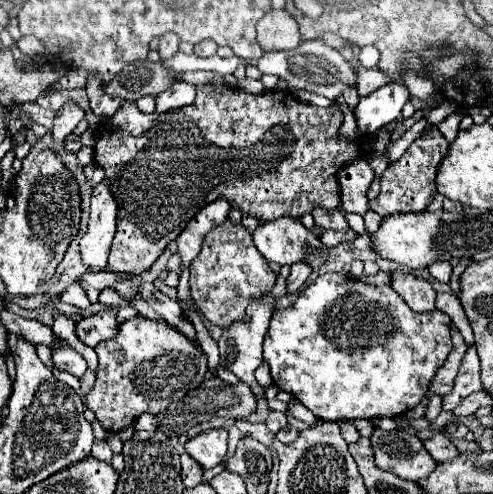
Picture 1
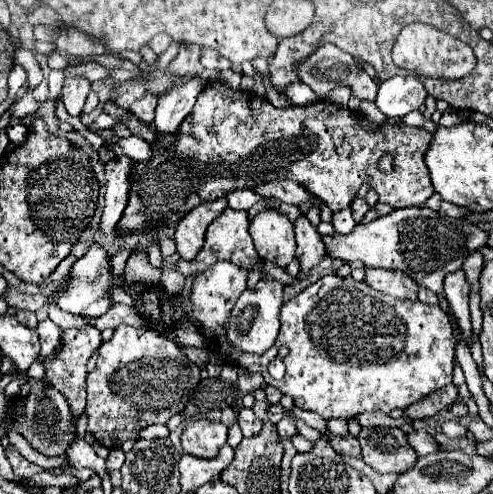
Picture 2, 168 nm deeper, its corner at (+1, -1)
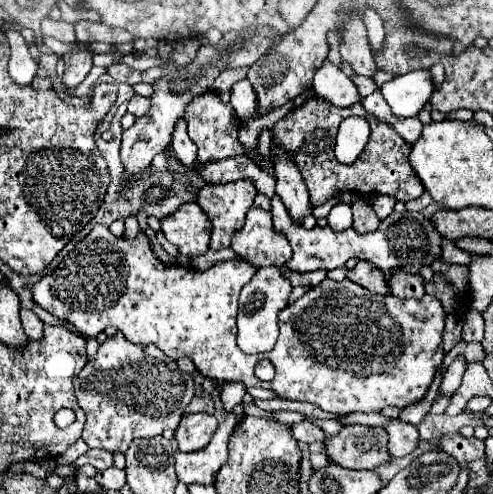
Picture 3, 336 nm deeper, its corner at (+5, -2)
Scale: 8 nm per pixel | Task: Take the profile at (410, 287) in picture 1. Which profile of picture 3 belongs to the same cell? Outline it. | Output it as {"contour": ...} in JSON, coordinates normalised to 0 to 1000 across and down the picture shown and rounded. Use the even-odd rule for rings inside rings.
{"contour":[[[730,526],[722,534],[722,543],[706,547],[706,563],[730,579],[738,579],[742,587],[755,587],[755,591],[771,591],[771,595],[787,595],[791,583],[787,583],[787,571],[779,567],[779,555],[755,538],[751,530],[738,530]]]}

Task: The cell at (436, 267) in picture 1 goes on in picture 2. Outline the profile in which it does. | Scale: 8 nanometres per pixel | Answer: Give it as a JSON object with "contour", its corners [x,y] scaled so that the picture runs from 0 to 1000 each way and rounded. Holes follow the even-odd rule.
{"contour":[[[937,545],[909,553],[901,565],[901,597],[917,621],[917,634],[933,658],[937,686],[945,698],[957,698],[957,654],[953,654],[953,621],[949,621],[949,601],[953,601],[953,573],[945,569],[945,557]]]}

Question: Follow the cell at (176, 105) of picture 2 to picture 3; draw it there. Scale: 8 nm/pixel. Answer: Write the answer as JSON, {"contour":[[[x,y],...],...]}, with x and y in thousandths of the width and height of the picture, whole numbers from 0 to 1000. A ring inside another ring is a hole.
{"contour":[[[361,239],[357,251],[361,255],[349,267],[345,296],[353,300],[353,308],[357,308],[365,328],[373,328],[377,336],[394,336],[398,332],[398,296],[394,296],[394,287],[385,283],[385,275],[377,267],[377,243]]]}

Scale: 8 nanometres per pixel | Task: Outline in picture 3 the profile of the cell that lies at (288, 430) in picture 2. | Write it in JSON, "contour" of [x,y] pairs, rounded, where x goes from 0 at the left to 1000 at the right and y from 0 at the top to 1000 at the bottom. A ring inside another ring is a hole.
{"contour":[[[609,854],[609,858],[592,858],[588,874],[600,879],[596,887],[604,887],[604,895],[637,895],[637,891],[661,891],[661,879],[633,854]]]}

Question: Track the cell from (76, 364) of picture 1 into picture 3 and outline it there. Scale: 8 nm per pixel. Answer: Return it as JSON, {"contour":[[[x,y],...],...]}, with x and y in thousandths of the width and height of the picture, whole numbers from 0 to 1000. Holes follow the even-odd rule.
{"contour":[[[45,628],[45,660],[61,688],[81,688],[89,676],[89,656],[65,628]]]}

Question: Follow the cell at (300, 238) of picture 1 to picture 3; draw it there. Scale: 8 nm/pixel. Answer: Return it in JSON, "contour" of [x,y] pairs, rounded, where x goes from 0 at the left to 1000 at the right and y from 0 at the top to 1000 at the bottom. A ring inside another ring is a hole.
{"contour":[[[511,417],[499,433],[499,453],[491,457],[491,466],[483,466],[471,482],[471,502],[483,518],[491,518],[499,530],[515,534],[515,538],[576,538],[588,518],[592,518],[592,502],[580,486],[576,474],[564,474],[556,453],[552,453],[552,433]]]}

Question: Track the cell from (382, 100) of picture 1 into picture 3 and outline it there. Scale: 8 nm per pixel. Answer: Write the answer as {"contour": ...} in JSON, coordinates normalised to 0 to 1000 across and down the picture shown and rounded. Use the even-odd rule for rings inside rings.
{"contour":[[[840,142],[795,158],[771,178],[779,202],[807,235],[844,235],[872,202],[880,178],[868,142]]]}

